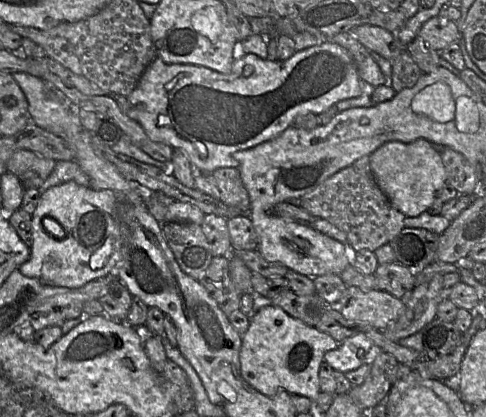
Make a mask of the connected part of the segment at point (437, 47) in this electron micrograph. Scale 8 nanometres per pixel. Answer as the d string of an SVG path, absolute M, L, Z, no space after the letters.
M436 16L423 24L416 38L420 38L429 49L440 53L460 39L460 32L456 22Z

